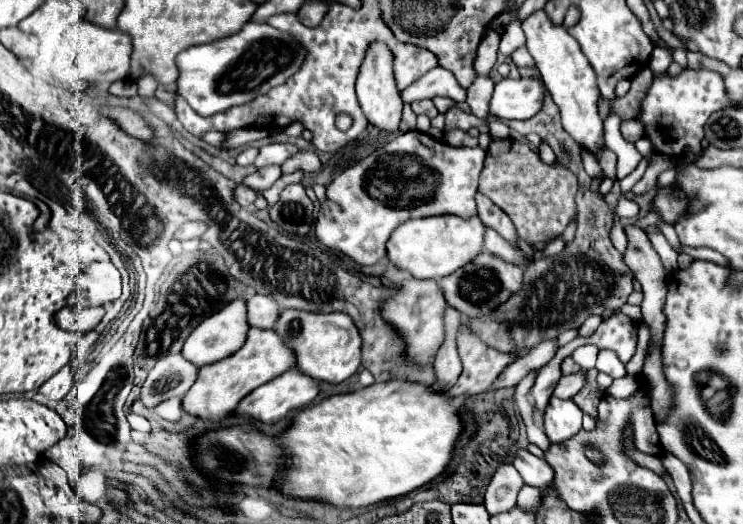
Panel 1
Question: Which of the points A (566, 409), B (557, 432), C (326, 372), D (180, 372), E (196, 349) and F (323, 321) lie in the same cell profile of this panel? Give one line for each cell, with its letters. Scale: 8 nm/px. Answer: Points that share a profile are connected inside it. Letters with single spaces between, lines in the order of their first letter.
A B
C F
D
E

